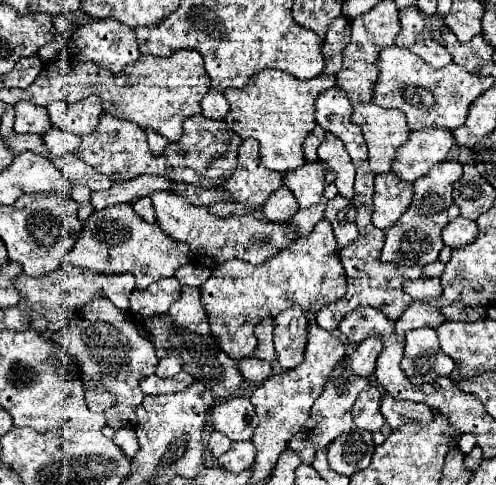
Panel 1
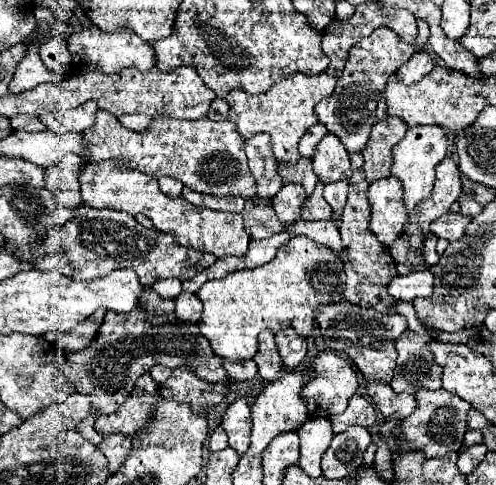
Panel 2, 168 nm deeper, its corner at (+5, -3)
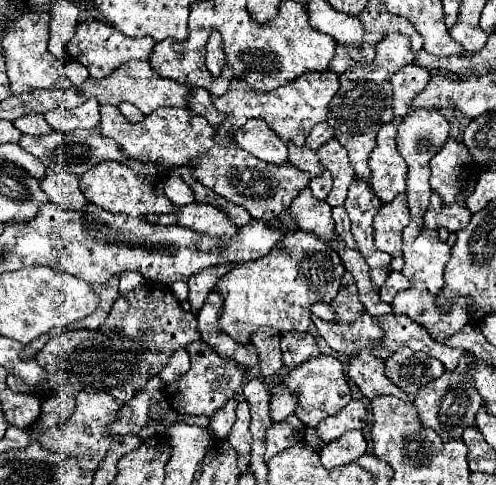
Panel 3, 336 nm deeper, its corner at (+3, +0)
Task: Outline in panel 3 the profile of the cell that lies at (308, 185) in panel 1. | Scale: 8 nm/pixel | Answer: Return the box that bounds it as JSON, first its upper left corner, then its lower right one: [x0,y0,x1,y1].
[289,144,323,178]

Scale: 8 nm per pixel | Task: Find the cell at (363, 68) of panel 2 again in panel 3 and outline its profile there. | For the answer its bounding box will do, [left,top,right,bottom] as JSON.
[327,32,415,180]

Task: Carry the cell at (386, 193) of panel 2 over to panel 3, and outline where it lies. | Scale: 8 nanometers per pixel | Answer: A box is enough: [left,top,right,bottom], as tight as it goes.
[373,196,409,256]

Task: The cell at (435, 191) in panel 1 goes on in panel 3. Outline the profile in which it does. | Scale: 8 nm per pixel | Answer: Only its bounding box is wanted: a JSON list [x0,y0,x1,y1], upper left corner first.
[431,138,469,204]

